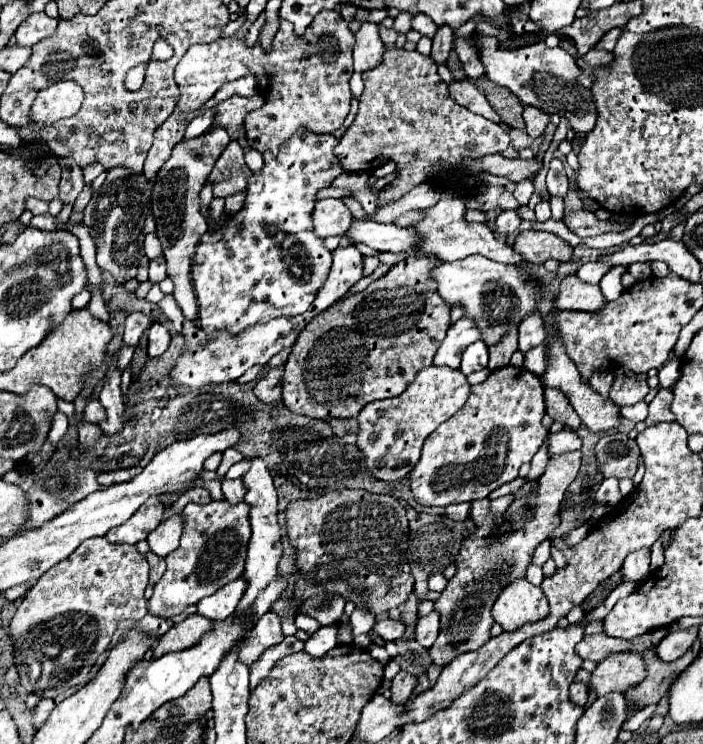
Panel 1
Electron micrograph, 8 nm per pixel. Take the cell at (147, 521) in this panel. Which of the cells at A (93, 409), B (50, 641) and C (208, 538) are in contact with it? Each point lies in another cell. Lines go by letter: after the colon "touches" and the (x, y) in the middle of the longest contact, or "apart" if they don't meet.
A: apart
B: touches (117, 543)
C: apart

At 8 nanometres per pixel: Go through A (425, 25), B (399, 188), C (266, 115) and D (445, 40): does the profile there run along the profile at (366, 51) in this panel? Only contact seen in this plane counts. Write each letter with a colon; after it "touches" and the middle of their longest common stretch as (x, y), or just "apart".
A: apart
B: touches (376, 65)
C: touches (351, 53)
D: apart

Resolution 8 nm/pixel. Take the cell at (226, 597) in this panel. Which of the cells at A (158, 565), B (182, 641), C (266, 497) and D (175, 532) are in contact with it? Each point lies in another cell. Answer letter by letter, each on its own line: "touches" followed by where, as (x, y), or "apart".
A: apart
B: touches (204, 616)
C: touches (244, 592)
D: apart

